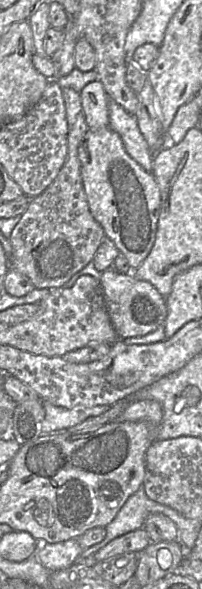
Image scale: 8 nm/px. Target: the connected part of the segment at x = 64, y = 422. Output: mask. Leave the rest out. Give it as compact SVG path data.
M43 401L45 418L42 422L42 433L53 433L59 430L69 429L89 417L99 416L105 413L110 406L99 405L94 407L75 406L71 409L53 405Z

